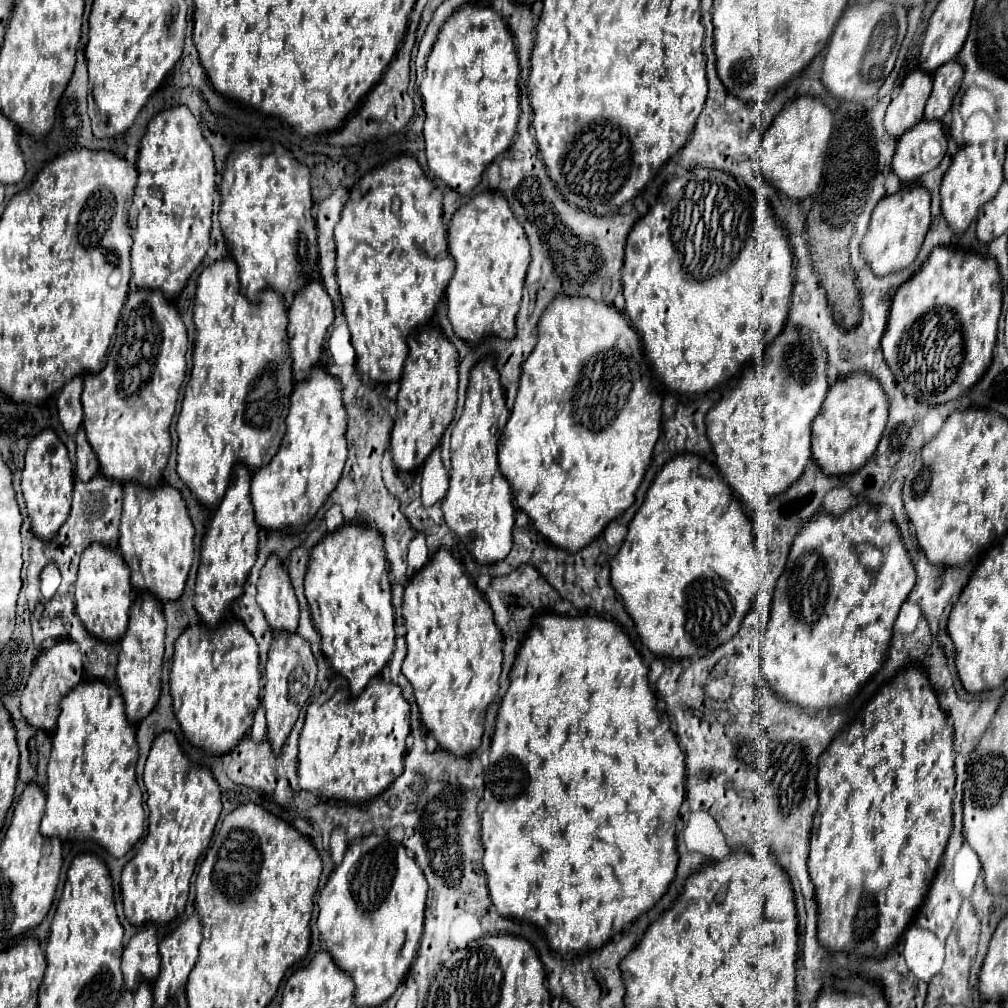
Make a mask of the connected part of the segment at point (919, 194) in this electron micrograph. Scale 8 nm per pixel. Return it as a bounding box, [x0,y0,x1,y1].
[859,184,931,276]

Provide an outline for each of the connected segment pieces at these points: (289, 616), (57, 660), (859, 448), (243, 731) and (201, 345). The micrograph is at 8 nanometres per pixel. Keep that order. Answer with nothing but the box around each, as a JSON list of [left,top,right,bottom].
[[257,556,299,634],[21,642,83,732],[811,372,889,476],[171,622,261,754],[177,258,293,508]]

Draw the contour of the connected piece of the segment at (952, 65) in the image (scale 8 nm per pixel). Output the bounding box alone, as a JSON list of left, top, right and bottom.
[925,60,963,120]

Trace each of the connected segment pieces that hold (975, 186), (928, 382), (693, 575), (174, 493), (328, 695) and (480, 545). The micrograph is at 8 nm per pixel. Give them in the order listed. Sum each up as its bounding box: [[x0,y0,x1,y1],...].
[[941,140,1005,236],[881,246,1001,406],[611,454,759,658],[119,482,195,602],[299,676,409,804],[441,358,515,564]]

